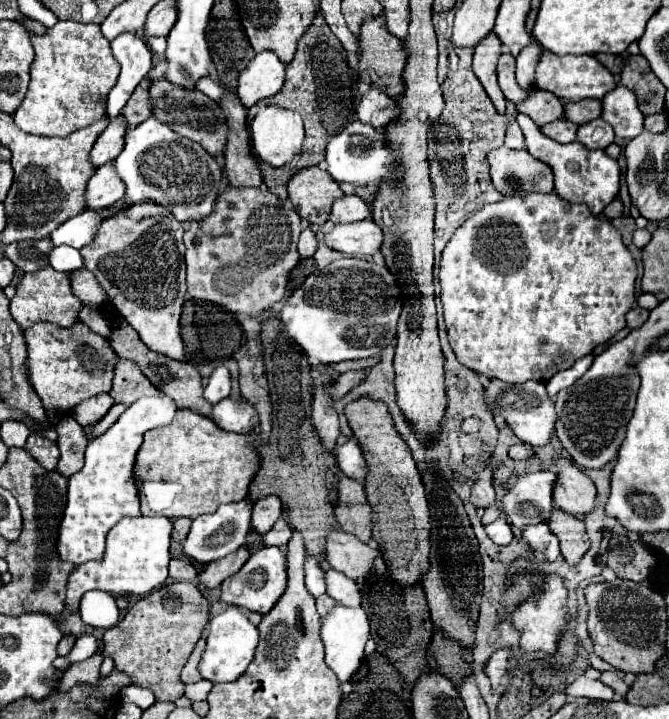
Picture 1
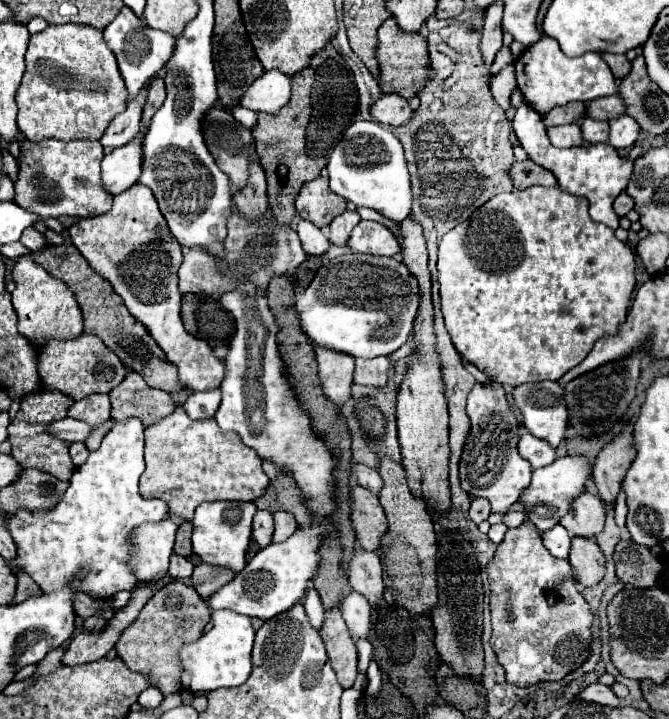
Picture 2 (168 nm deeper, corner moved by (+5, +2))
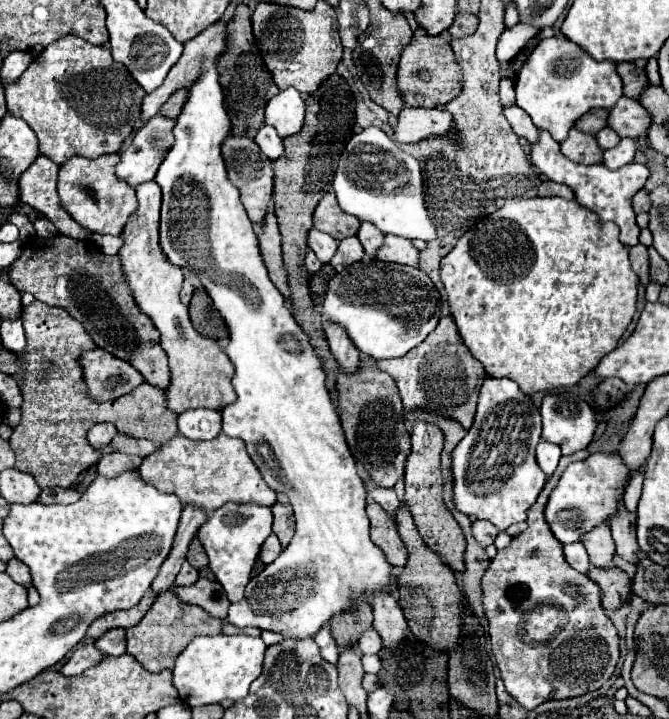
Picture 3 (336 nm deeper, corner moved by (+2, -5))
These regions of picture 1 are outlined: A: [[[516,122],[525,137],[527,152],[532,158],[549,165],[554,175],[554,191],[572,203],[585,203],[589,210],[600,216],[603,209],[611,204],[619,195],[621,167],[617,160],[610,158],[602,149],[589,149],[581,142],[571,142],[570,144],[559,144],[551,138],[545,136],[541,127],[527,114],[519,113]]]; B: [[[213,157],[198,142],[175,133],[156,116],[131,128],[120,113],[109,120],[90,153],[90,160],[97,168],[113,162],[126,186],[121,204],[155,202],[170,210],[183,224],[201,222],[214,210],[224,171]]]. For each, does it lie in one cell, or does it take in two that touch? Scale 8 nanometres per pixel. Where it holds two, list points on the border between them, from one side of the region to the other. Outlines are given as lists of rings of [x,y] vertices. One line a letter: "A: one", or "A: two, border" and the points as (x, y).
A: one
B: two, border (130, 127), (124, 135), (124, 146), (113, 162)

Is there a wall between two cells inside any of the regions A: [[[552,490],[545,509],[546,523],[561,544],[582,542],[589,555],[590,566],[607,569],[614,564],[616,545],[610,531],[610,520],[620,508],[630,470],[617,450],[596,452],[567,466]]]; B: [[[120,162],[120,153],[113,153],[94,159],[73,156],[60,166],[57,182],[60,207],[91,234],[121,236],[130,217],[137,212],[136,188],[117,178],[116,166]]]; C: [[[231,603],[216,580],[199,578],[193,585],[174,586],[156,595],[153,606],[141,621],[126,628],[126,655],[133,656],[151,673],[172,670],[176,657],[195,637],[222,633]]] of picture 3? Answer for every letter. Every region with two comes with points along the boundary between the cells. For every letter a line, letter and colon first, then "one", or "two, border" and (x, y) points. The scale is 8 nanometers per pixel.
A: two, border (606, 525), (601, 523), (590, 529), (582, 537), (582, 541)
B: one
C: two, border (172, 589), (172, 592), (182, 602), (196, 604), (211, 615), (217, 616), (224, 621)

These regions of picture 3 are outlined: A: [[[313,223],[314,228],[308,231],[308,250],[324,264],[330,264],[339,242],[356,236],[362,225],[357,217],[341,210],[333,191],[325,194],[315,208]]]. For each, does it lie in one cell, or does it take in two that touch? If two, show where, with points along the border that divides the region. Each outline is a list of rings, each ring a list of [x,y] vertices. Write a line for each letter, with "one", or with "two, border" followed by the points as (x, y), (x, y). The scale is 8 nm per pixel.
A: two, border (313, 228), (330, 234), (338, 242)

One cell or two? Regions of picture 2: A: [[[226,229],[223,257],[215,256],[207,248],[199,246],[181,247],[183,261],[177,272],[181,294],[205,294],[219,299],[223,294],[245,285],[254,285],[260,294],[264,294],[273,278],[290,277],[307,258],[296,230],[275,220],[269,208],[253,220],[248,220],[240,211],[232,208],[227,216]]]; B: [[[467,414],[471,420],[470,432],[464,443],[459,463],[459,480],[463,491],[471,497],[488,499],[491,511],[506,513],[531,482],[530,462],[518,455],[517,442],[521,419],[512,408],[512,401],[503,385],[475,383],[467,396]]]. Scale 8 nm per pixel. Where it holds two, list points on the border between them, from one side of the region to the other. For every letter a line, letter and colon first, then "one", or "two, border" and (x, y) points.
A: one
B: one

